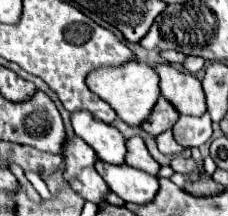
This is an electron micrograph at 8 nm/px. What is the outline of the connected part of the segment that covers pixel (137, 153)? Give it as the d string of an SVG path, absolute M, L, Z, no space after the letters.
M132 137L126 141L128 145L128 157L126 157L126 163L132 165L134 169L140 169L140 171L146 171L150 175L158 175L160 171L160 163L148 153L144 141L140 137Z

